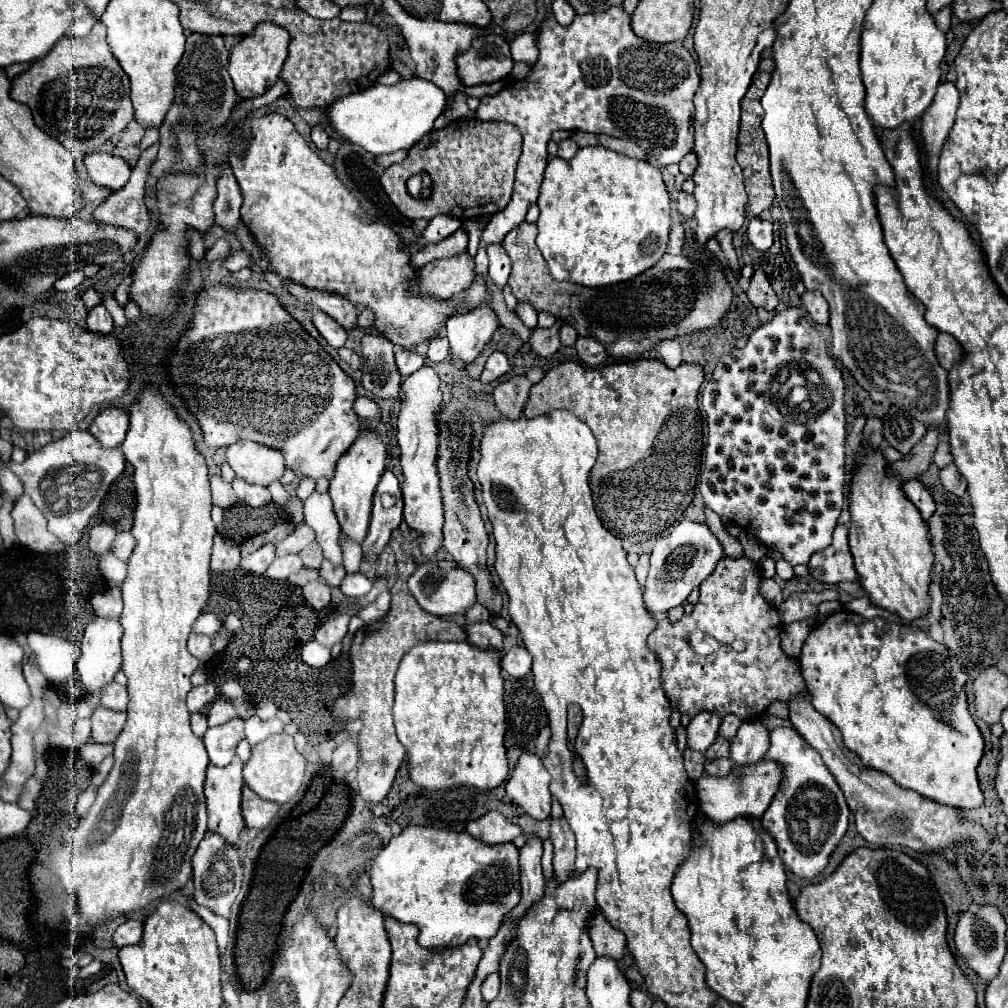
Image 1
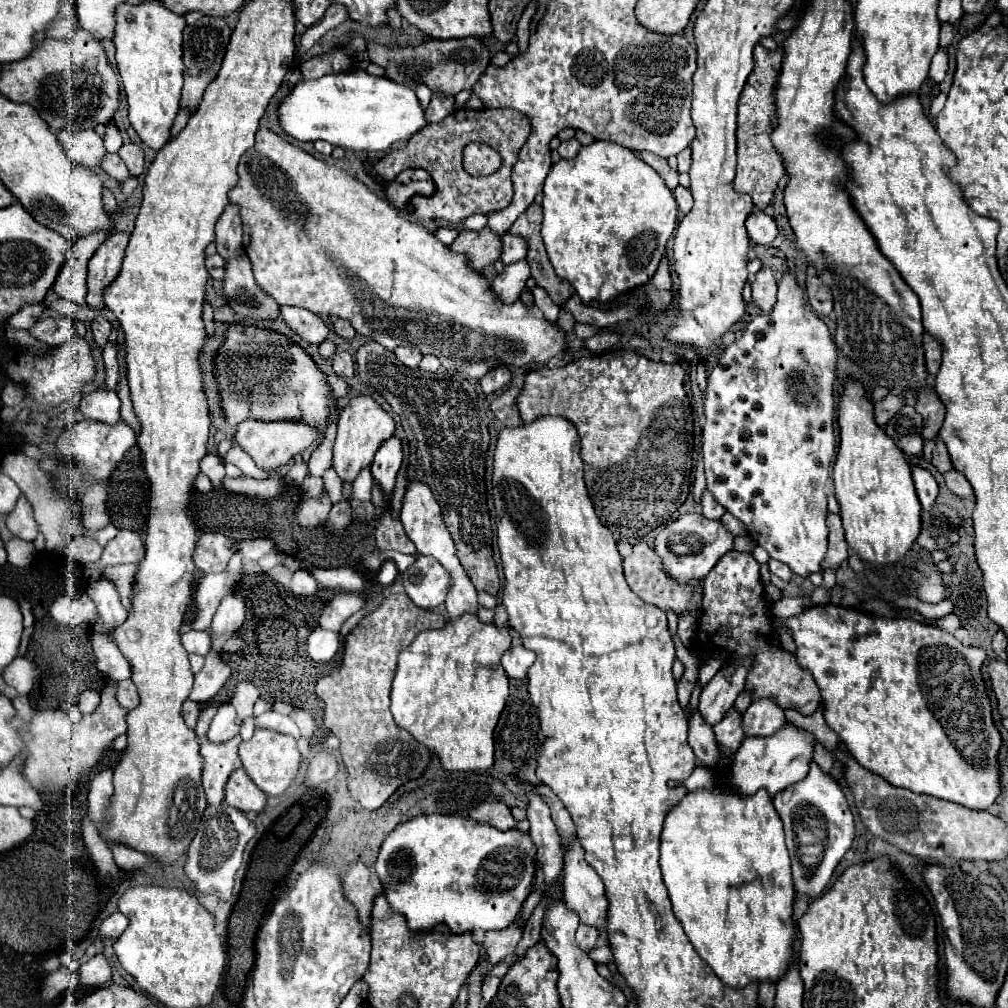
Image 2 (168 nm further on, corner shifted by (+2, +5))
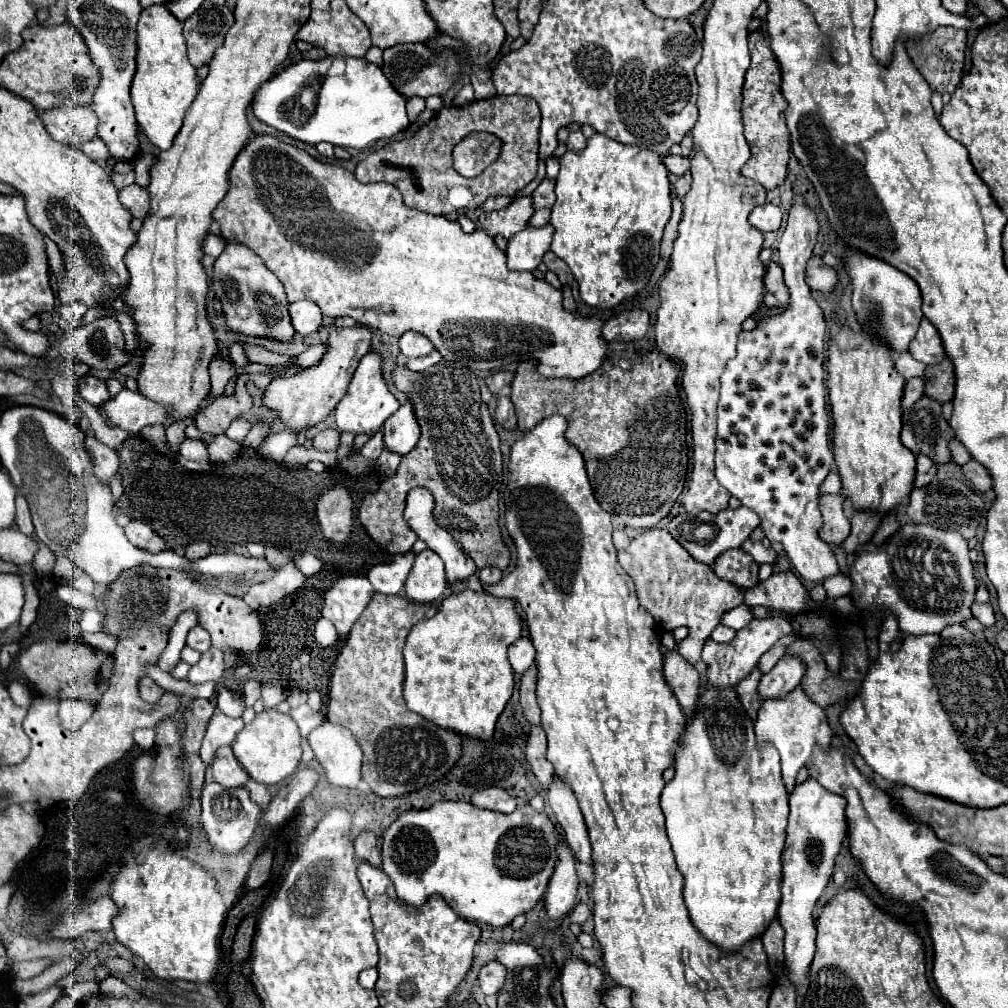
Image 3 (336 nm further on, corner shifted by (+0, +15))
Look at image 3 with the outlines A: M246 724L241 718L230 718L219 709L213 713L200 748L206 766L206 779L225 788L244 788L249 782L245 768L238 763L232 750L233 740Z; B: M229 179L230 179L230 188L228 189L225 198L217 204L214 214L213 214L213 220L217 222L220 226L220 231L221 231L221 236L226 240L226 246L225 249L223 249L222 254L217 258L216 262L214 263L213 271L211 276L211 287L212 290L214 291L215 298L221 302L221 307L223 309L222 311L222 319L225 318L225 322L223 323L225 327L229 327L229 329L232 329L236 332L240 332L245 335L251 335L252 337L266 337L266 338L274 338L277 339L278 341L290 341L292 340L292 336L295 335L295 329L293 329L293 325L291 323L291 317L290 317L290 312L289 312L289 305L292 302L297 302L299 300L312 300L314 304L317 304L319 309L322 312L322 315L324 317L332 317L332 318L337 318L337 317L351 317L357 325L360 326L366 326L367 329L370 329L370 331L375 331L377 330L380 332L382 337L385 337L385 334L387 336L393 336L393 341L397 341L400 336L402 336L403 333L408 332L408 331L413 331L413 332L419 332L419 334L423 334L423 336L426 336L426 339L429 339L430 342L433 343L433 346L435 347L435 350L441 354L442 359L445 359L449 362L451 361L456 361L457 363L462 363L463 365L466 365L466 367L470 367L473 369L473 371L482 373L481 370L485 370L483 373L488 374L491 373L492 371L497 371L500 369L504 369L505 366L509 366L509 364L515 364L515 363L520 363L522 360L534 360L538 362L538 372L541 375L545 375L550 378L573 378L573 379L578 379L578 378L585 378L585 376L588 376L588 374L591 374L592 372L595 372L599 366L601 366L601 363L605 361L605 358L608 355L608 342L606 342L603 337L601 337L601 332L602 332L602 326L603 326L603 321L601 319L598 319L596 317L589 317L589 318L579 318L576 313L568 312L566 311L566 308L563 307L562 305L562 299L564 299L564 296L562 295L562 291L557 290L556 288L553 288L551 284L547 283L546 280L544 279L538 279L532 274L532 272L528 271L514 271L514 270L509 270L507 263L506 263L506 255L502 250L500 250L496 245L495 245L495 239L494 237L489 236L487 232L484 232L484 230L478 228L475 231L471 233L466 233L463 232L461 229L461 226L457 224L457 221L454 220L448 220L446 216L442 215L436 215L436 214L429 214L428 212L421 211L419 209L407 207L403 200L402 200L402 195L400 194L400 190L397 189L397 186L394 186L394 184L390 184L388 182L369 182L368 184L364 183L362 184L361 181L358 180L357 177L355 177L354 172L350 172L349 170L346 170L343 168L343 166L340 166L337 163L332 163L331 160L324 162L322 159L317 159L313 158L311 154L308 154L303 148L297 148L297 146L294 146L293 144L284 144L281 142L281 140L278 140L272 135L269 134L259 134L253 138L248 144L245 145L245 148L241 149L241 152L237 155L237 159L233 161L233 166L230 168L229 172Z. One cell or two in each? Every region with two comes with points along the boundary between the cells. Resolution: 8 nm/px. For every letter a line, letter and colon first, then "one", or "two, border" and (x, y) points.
A: two, border (231, 747), (229, 745), (221, 746), (213, 756), (208, 773), (210, 779)
B: two, border (226, 241), (237, 240), (248, 246), (280, 282), (284, 289), (286, 300), (289, 303)

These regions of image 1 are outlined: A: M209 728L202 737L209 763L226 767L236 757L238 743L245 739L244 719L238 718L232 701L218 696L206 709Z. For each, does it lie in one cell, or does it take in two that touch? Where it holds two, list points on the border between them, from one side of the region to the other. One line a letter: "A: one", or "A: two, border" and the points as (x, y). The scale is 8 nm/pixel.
A: two, border (237, 718), (231, 718), (222, 724), (210, 728)

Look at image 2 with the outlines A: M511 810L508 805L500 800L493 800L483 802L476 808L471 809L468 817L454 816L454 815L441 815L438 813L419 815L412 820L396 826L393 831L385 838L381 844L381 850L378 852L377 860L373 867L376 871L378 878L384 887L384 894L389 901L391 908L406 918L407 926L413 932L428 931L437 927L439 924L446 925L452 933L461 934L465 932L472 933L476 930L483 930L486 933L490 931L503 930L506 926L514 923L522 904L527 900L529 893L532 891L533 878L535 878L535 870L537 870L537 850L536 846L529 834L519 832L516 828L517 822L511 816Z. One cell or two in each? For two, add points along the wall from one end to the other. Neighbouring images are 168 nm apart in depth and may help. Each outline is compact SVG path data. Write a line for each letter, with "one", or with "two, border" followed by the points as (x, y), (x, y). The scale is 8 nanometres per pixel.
A: two, border (468, 817), (481, 823), (488, 823), (502, 831), (511, 827), (515, 828)

